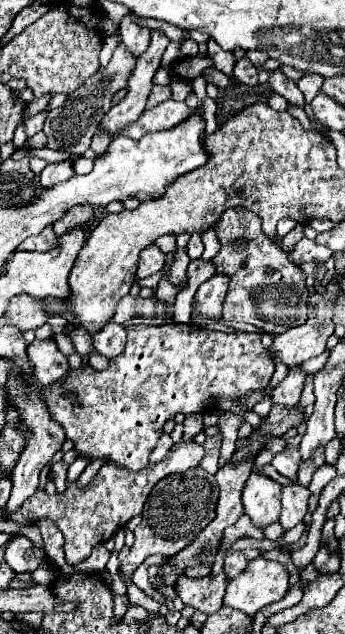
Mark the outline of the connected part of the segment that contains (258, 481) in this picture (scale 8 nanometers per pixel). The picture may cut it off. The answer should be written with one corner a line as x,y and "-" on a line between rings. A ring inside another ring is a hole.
251,473
243,489
243,507
251,521
263,529
279,519
281,511
281,485
263,473

